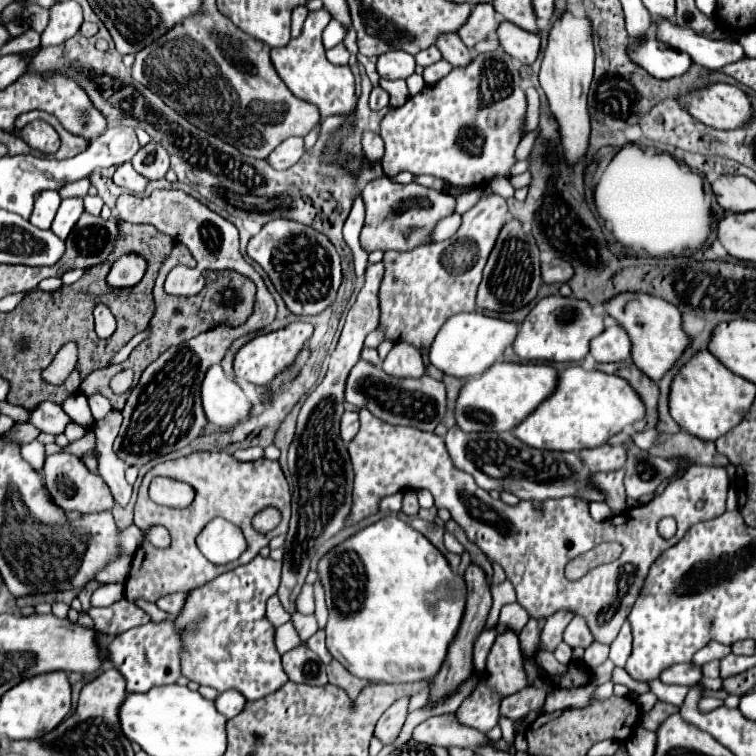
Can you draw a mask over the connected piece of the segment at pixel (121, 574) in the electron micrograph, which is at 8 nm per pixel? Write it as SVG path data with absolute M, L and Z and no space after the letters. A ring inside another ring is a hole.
M121 553L117 559L113 559L111 563L107 563L95 575L95 581L99 585L107 585L107 583L121 583L123 585L127 581L127 575L129 575L129 569L131 569L131 559L133 559L133 555Z

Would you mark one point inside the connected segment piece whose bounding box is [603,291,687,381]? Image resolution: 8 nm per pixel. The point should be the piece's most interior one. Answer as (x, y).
(654, 326)

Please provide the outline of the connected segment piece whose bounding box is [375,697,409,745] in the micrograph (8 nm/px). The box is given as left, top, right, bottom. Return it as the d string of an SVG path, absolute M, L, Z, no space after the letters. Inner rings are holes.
M401 697L381 715L379 725L375 727L375 735L383 741L383 745L389 745L397 739L407 717L407 707L409 707L409 697Z

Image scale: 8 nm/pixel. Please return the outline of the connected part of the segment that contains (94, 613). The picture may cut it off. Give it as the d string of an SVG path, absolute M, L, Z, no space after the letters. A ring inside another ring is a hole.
M121 599L111 607L91 607L89 617L95 623L95 631L103 635L119 635L149 621L149 615L127 599Z

